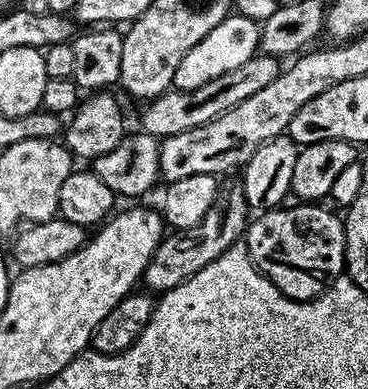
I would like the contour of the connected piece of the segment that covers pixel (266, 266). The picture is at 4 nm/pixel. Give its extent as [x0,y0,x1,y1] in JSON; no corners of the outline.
[245,204,344,301]

